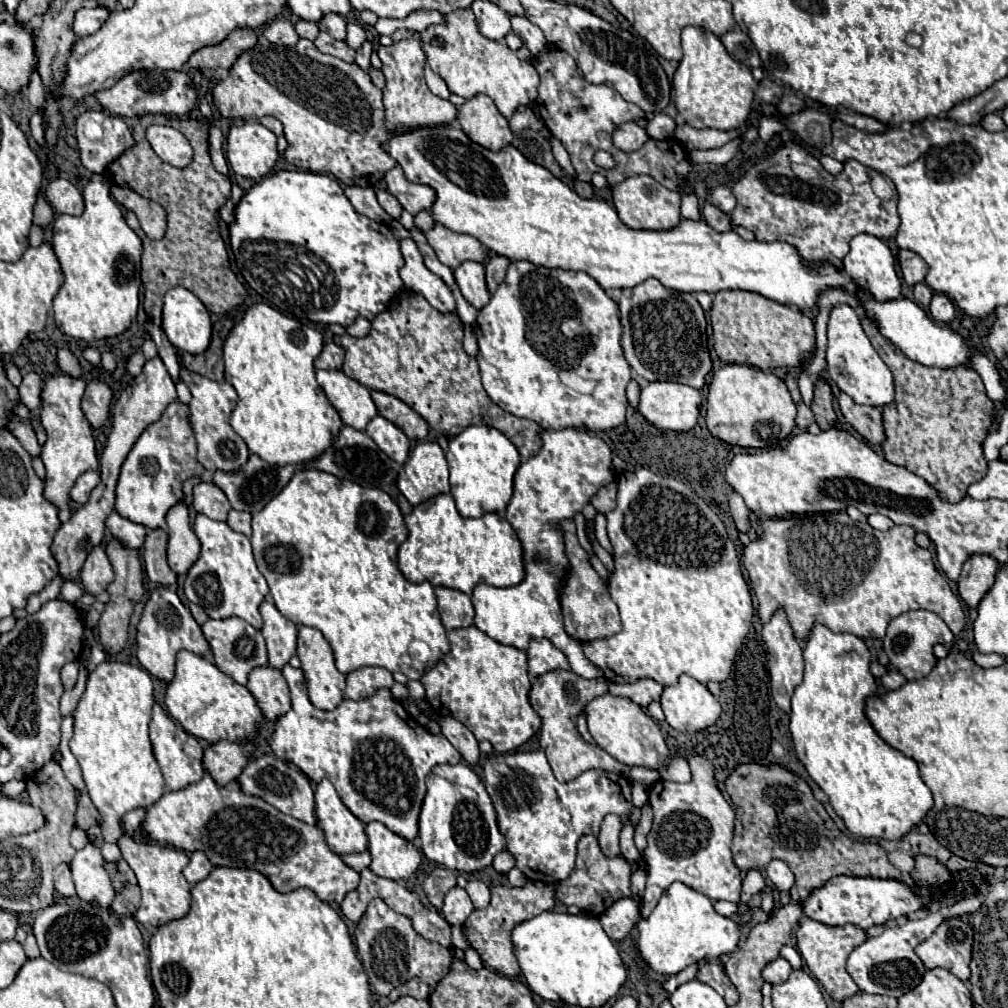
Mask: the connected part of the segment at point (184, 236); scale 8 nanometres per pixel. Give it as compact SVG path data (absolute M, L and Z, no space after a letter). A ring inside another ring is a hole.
M145 115L133 127L133 137L137 145L123 153L117 161L107 167L109 181L113 185L125 185L131 191L139 193L145 199L159 203L167 213L167 233L159 241L151 241L143 229L139 229L137 217L127 213L127 225L137 233L143 243L141 253L141 279L143 279L143 309L147 317L161 325L161 309L163 309L163 295L181 285L195 293L201 303L211 313L225 313L231 307L237 307L245 301L247 289L239 283L235 273L229 265L229 255L225 241L219 235L217 227L217 209L229 199L231 195L231 181L227 175L221 175L213 169L209 157L209 125L205 121L187 119L187 117L163 117L163 115ZM149 125L169 125L181 131L195 149L195 157L189 167L177 169L169 163L163 163L157 153L151 149L149 141L145 139L145 129Z

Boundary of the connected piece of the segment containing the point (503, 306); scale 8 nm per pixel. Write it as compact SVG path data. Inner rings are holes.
M513 261L507 269L507 277L505 281L499 285L499 289L493 293L489 305L485 305L479 315L477 315L477 329L479 333L475 333L477 337L477 345L479 345L479 353L477 353L477 361L481 367L481 377L483 377L483 387L487 391L487 395L507 413L515 415L515 417L523 417L523 419L531 419L535 421L541 429L567 429L567 427L575 427L575 429L589 429L589 431L609 431L613 427L619 427L625 421L625 411L627 411L627 397L625 397L625 387L631 379L631 367L623 357L621 351L621 323L619 323L619 309L617 303L613 299L607 297L607 293L601 289L601 285L589 277L587 273L581 271L565 271L565 269L547 269L547 267L537 267L529 261ZM561 373L573 373L579 379L585 381L595 381L595 385L587 391L575 391L571 389L563 379Z

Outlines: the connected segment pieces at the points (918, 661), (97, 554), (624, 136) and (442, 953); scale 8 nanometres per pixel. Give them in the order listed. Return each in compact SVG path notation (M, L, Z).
M917 609L917 611L907 611L889 623L887 635L883 639L883 649L885 649L891 665L899 673L903 673L909 681L915 681L915 679L925 677L925 673L929 673L929 669L933 669L933 665L937 663L937 659L933 655L933 647L937 643L951 645L951 641L953 641L953 633L937 613Z
M103 547L93 549L93 553L89 553L83 569L81 569L81 585L85 589L85 593L89 595L99 595L107 589L107 585L113 581L113 567L105 555Z
M629 121L629 123L623 123L623 125L617 125L617 129L613 131L613 145L625 153L631 153L631 151L637 151L645 145L647 141L647 133L643 127L639 127L637 123Z
M373 899L365 915L357 923L355 945L365 973L369 975L369 981L373 983L379 995L389 995L395 987L403 985L413 977L419 977L429 987L433 987L437 985L437 981L441 981L441 977L445 977L451 965L449 949L425 941L423 937L417 937L415 929L411 927L411 921L405 915L399 915L393 909L389 909L381 899Z

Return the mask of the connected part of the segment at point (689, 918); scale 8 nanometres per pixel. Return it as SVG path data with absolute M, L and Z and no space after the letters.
M673 883L653 913L639 921L639 951L649 967L661 975L675 975L697 961L719 959L737 949L741 927L735 919L723 917L713 909L713 901L695 889Z

